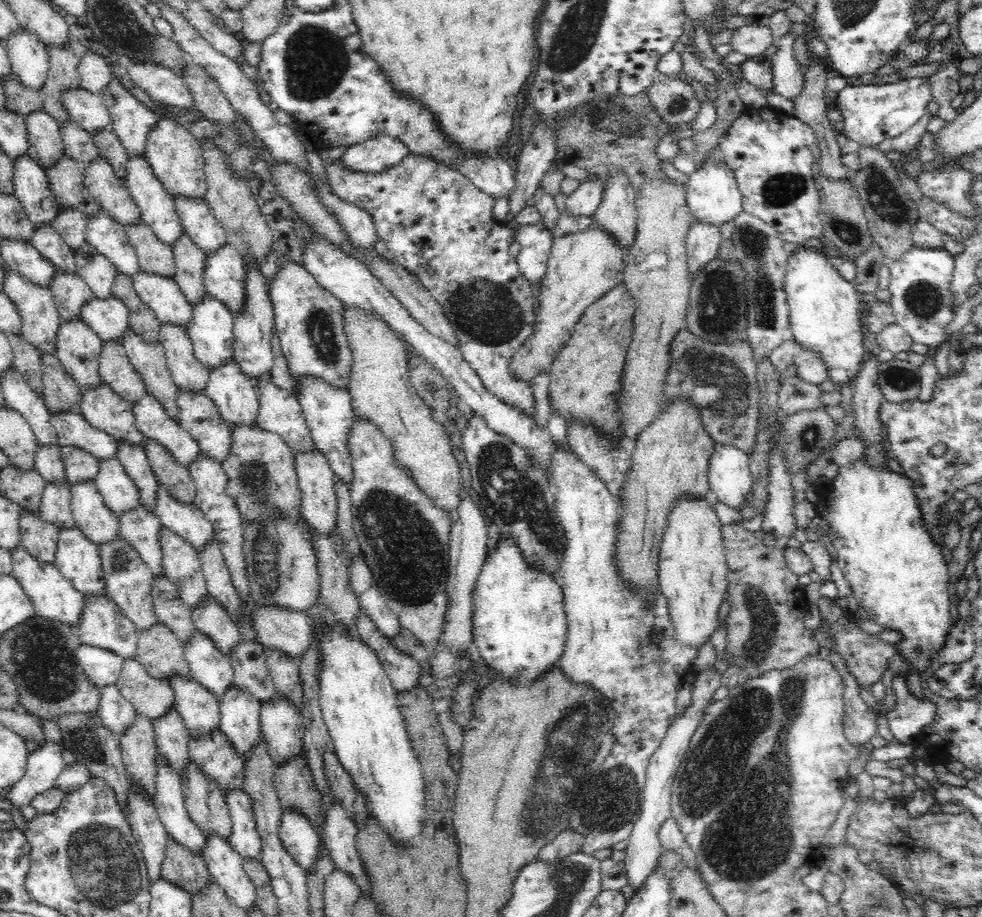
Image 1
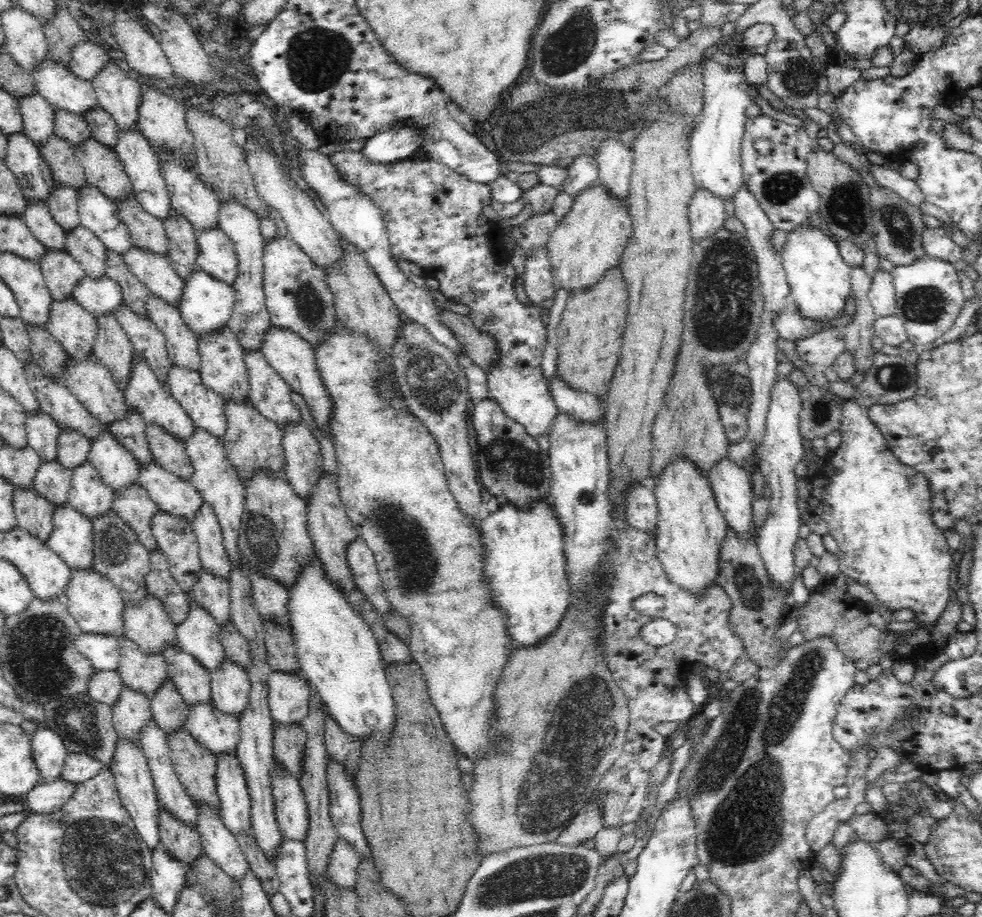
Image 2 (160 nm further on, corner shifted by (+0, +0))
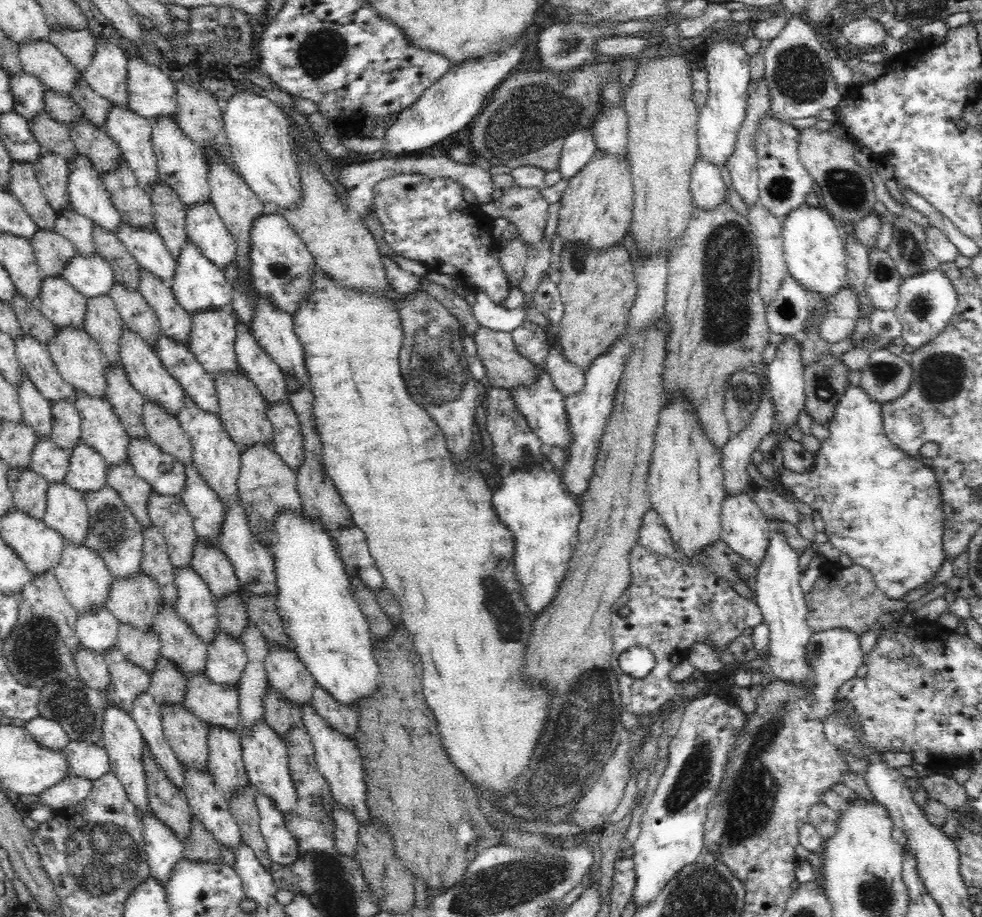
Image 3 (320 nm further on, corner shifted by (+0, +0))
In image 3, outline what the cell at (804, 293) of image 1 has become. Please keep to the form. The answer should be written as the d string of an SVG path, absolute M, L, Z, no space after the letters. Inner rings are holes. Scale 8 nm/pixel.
M802 203L783 220L781 235L787 271L794 277L794 280L806 287L809 294L822 295L827 304L827 300L847 282L845 241L838 223L824 207L812 207L807 203Z

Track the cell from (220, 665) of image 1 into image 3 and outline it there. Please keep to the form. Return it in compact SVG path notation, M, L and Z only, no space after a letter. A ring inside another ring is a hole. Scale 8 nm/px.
M193 567L174 568L174 583L178 590L176 613L192 631L208 644L218 632L215 599L204 580Z

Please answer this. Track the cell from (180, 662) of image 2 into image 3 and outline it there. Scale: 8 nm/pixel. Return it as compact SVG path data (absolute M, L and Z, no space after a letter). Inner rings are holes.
M163 601L152 626L160 637L161 655L182 671L186 680L192 674L205 673L207 644L180 618L174 606Z

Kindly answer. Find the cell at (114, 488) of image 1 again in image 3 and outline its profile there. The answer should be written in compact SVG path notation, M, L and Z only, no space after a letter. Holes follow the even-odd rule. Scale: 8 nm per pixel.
M75 389L73 403L81 418L80 438L96 449L106 466L128 460L129 436L108 399L90 397L84 390Z

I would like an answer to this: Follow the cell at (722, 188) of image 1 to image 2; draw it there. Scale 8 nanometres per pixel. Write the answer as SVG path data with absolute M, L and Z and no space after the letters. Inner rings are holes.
M707 58L703 66L705 87L703 110L699 115L698 125L690 135L689 155L692 175L697 190L706 190L725 201L734 198L738 188L742 186L742 138L745 123L749 120L746 110L755 100L749 96L749 83L744 72L731 70L729 66L708 61Z

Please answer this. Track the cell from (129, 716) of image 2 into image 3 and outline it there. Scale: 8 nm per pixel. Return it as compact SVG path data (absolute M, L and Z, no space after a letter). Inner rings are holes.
M117 645L111 646L111 649L103 654L110 673L108 691L105 694L110 703L131 714L134 699L147 690L151 675L142 667L130 664Z

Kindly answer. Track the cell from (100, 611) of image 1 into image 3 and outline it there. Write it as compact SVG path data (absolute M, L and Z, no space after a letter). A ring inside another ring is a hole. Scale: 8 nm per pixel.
M64 542L60 564L54 572L66 599L77 613L94 610L94 607L105 606L105 603L108 602L108 594L110 594L110 588L112 588L115 578L96 550L85 546L85 544L75 546Z

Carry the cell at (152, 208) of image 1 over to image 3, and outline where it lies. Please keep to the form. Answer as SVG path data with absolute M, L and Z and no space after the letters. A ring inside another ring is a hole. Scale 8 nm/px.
M111 104L111 106L104 129L120 147L122 158L133 170L133 174L136 176L141 188L150 194L152 186L160 180L156 153L153 151L153 144L151 143L153 121L140 117L127 106L117 106L116 104Z

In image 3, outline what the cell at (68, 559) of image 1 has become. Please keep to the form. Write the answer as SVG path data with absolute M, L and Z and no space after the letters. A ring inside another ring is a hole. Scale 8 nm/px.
M66 481L49 482L44 522L56 530L64 542L75 546L86 544L90 516L84 495Z

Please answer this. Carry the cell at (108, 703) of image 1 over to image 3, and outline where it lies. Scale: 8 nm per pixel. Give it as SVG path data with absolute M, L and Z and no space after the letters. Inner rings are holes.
M81 644L74 650L72 659L76 661L76 669L80 679L90 688L104 692L110 682L110 673L103 654L90 650Z

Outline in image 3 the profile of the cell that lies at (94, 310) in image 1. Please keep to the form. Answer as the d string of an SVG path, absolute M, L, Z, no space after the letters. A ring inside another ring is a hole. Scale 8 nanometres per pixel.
M76 252L72 262L66 263L62 275L87 299L108 295L110 287L116 282L110 263L98 252L91 257L84 257Z

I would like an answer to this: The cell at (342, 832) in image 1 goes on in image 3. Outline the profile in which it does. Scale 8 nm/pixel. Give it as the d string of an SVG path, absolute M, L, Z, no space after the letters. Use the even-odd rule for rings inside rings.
M311 703L301 708L301 715L303 724L305 724L304 727L311 736L312 743L314 743L318 768L320 773L324 775L324 779L328 781L336 805L342 805L344 809L352 811L354 817L358 817L360 825L367 823L369 812L366 806L367 791L366 781L364 781L364 763L362 763L362 755L360 755L356 738L352 739L352 737L334 730L334 727L328 725L328 722L318 715Z

